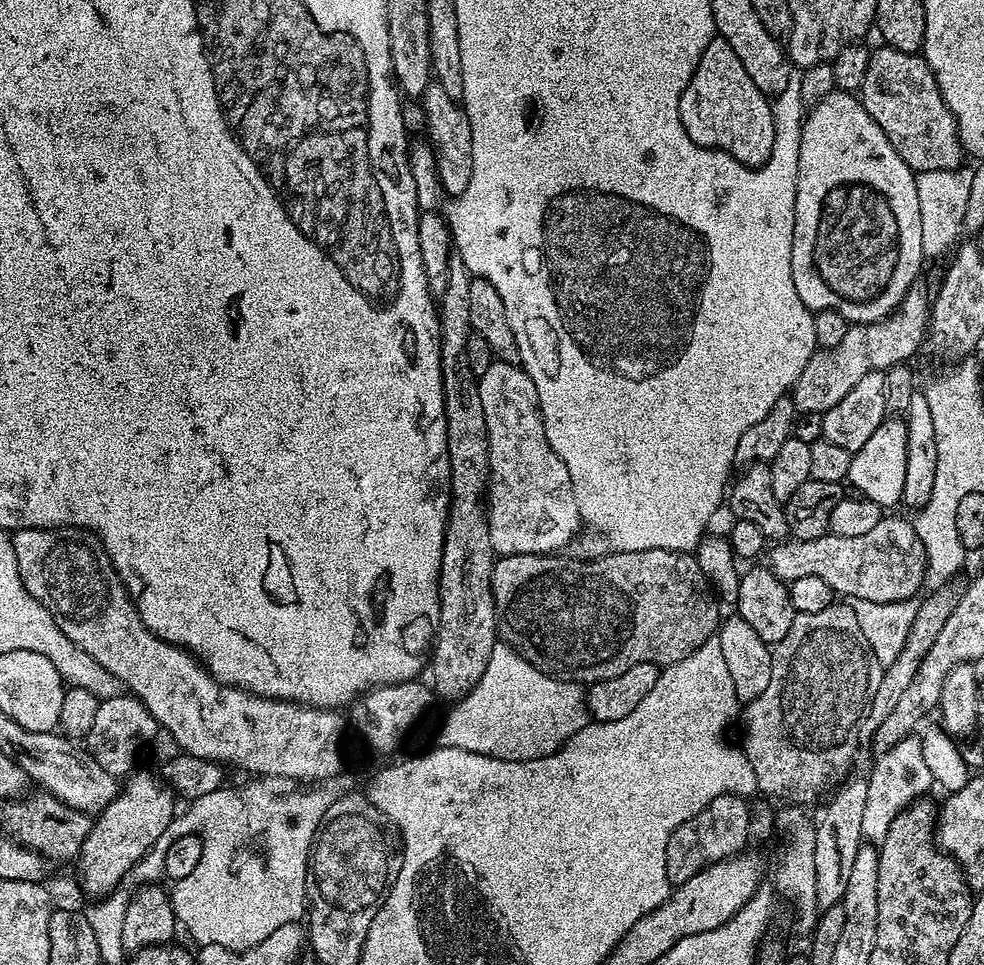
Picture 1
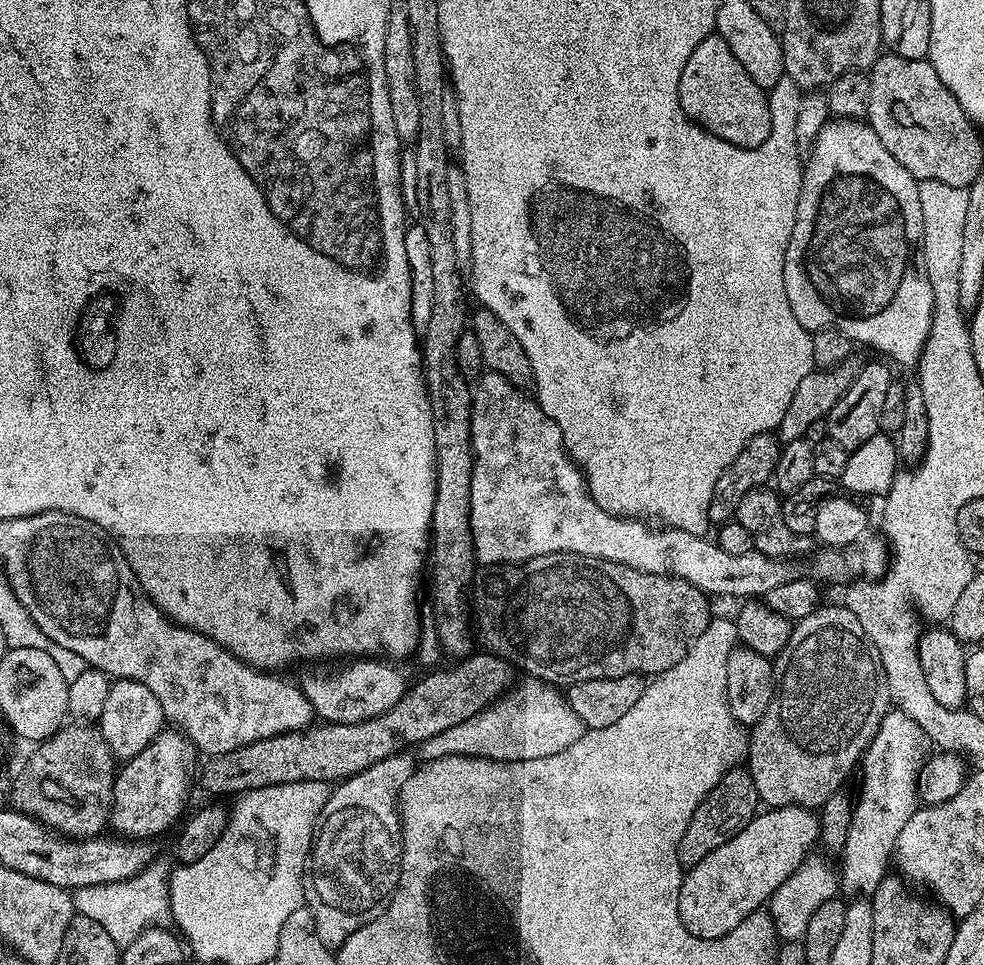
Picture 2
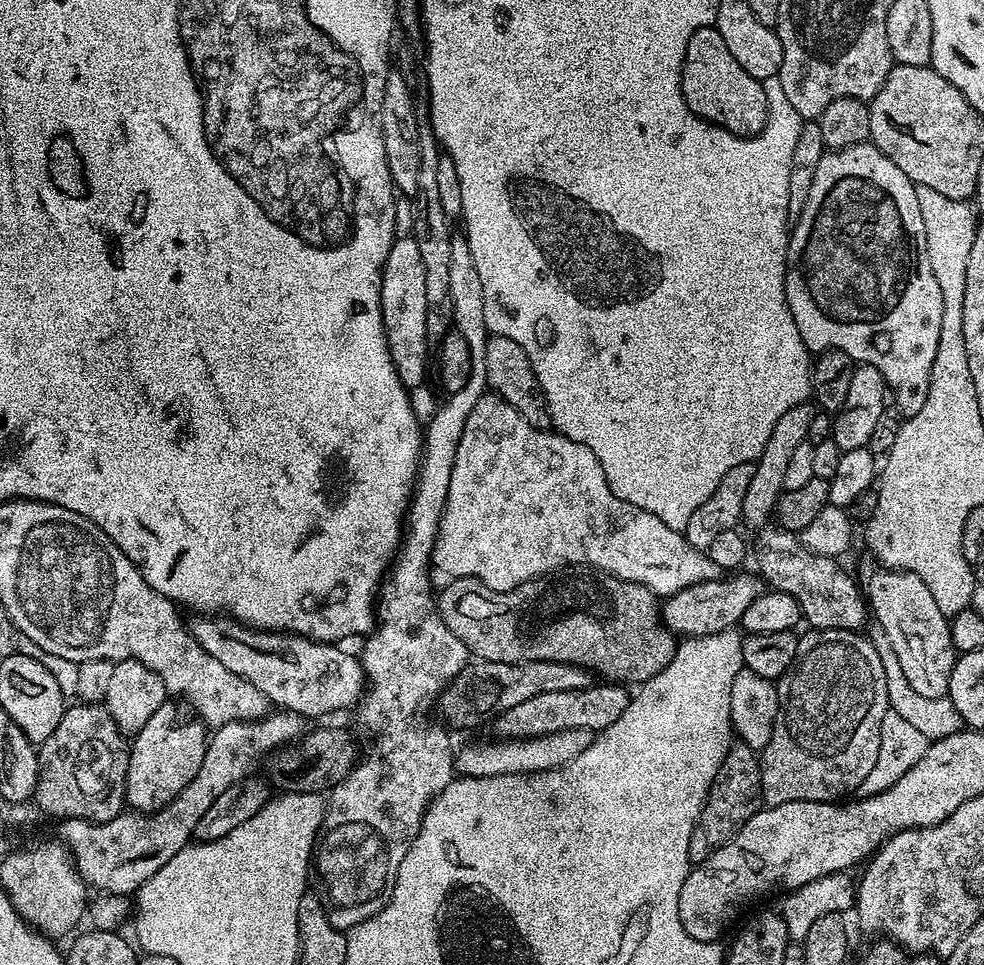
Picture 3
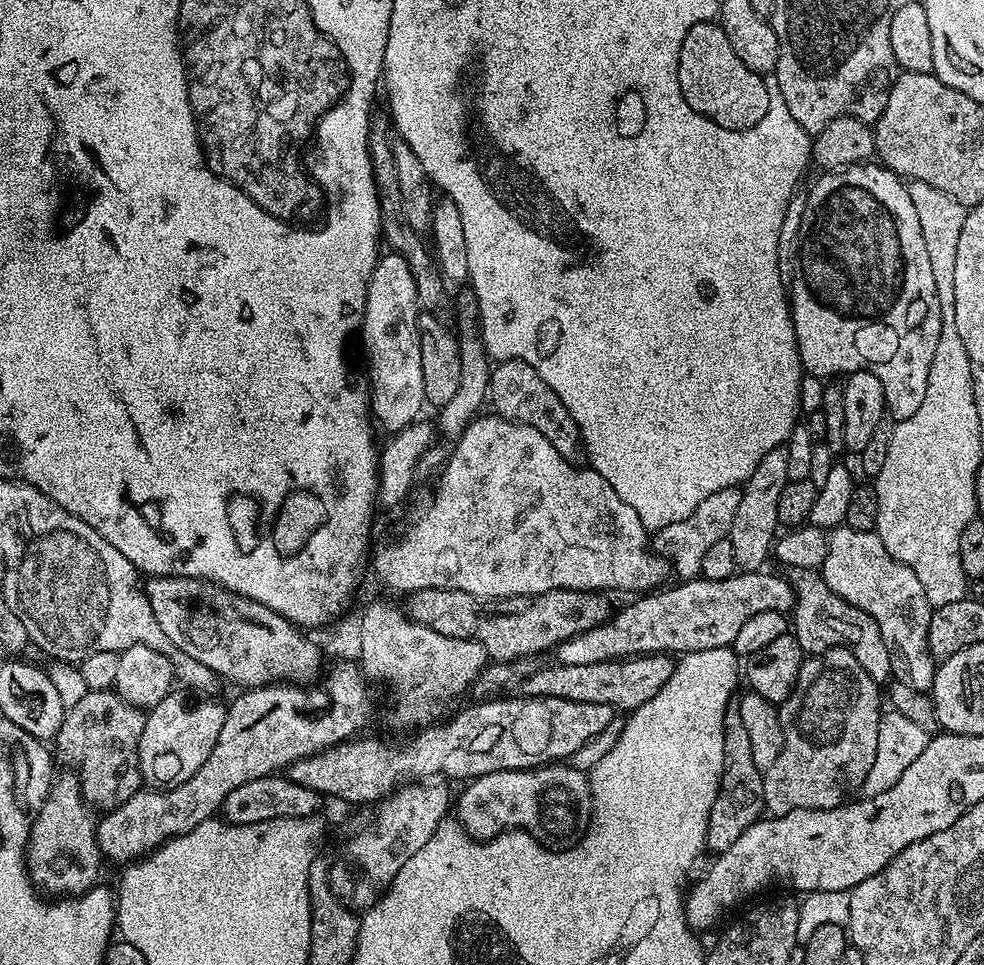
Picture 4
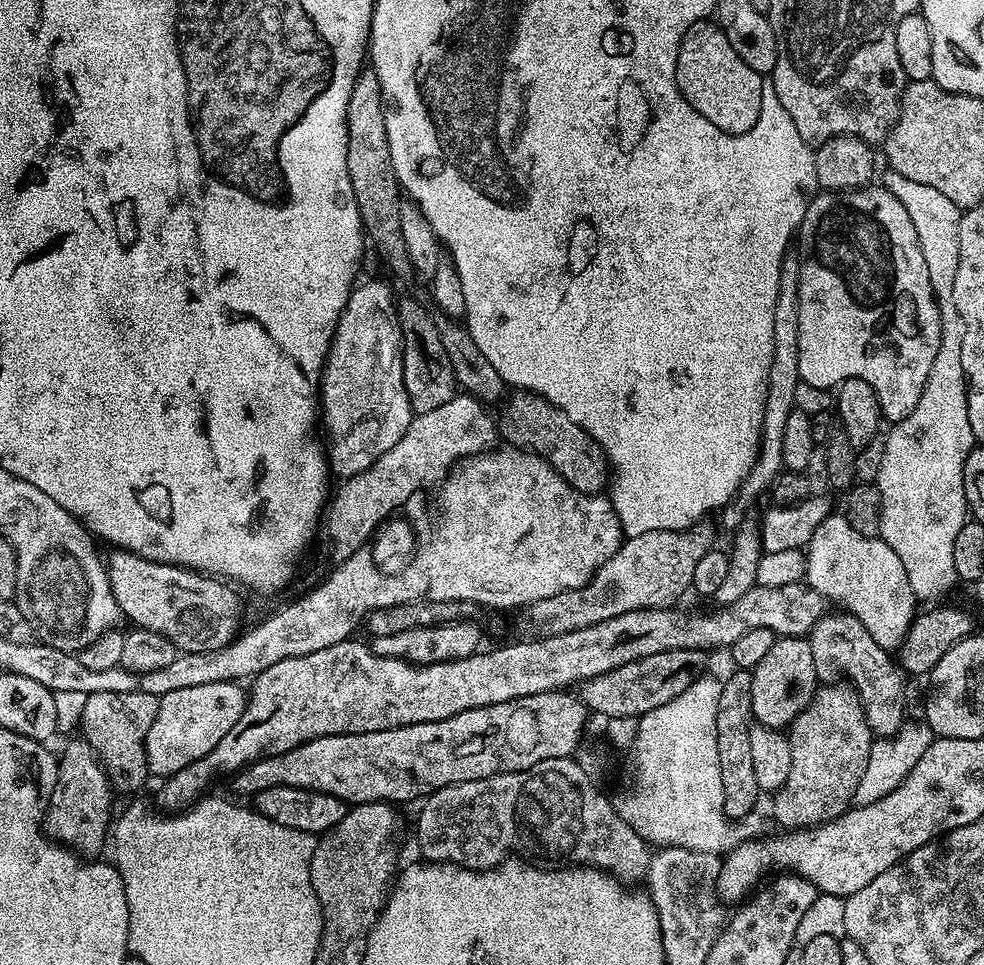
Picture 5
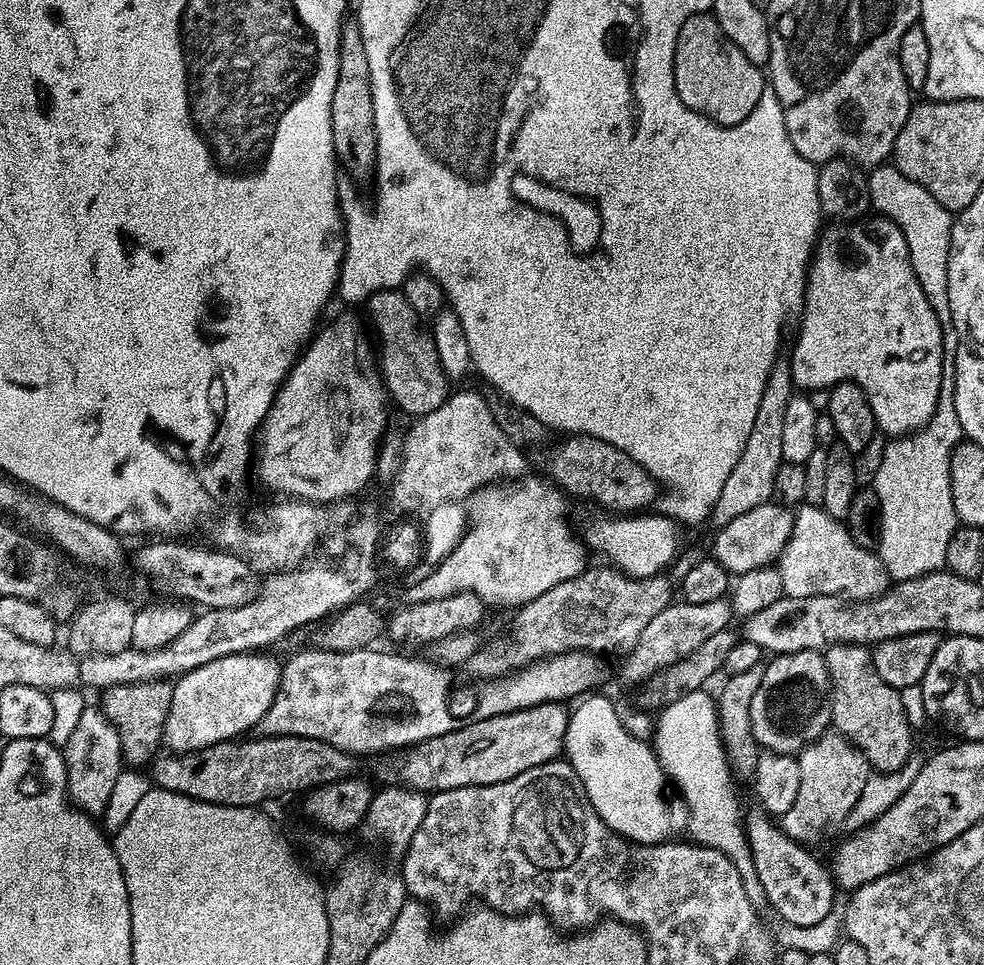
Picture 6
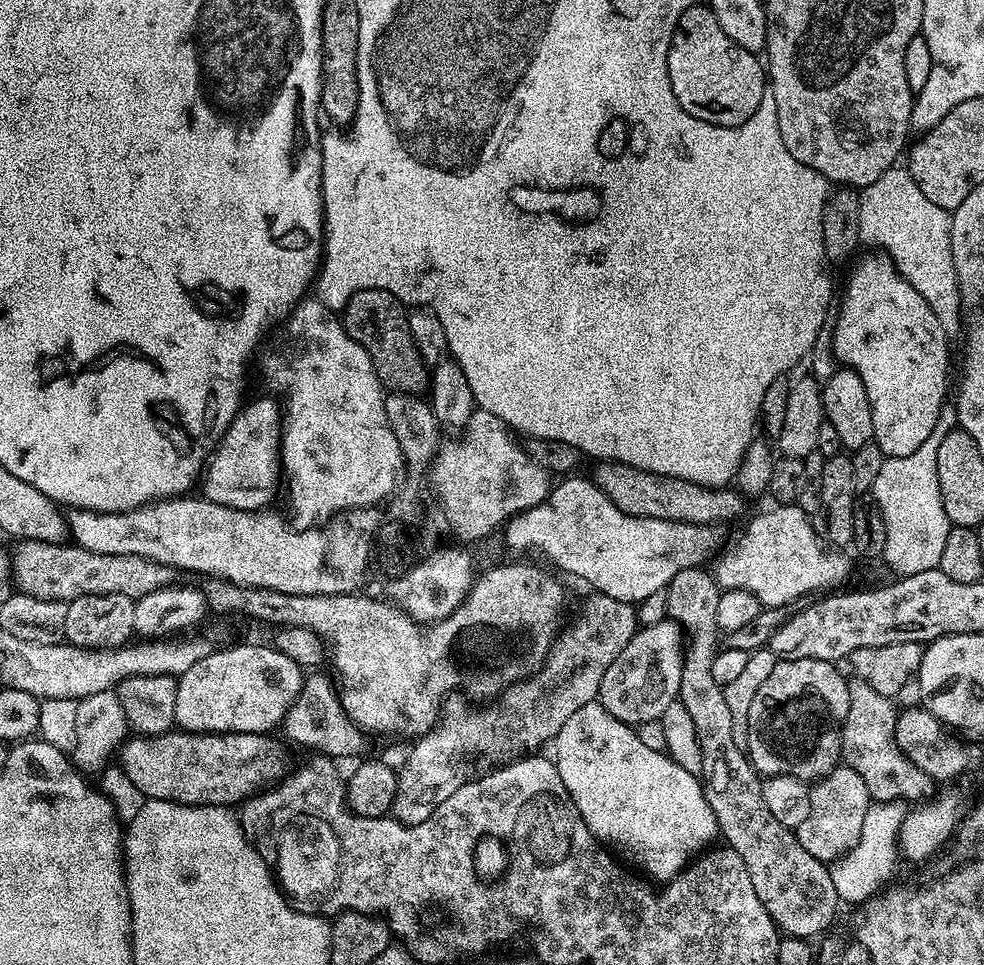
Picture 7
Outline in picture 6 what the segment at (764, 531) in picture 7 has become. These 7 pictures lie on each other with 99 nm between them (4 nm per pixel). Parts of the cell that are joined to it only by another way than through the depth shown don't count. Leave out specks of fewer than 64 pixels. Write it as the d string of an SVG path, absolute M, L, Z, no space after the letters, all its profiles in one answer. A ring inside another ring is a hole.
M801 503L792 518L792 536L786 542L778 561L784 595L794 598L807 596L846 596L850 600L871 600L883 596L890 587L890 577L884 563L871 548L863 548L854 542L847 523L834 519L823 507Z

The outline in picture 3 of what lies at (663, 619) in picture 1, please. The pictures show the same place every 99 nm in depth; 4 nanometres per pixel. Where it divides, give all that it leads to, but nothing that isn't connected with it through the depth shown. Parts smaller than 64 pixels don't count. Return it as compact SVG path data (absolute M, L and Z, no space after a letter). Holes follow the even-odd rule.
M549 574L535 580L527 580L525 584L519 584L514 590L506 590L505 592L495 592L485 588L482 582L478 582L474 578L457 576L447 581L448 588L442 589L441 592L439 589L436 596L436 611L439 612L442 622L446 622L450 634L454 634L454 638L458 638L458 642L462 642L462 646L466 646L473 657L481 656L481 661L484 662L520 664L523 660L541 660L542 662L573 664L579 668L585 668L587 672L591 672L605 681L619 682L625 686L645 684L650 678L654 678L654 674L658 674L662 670L666 670L666 666L670 666L670 662L676 653L678 640L670 629L664 627L661 601L649 588L634 582L626 582L622 578L607 574L584 574L588 576L564 575L568 574Z

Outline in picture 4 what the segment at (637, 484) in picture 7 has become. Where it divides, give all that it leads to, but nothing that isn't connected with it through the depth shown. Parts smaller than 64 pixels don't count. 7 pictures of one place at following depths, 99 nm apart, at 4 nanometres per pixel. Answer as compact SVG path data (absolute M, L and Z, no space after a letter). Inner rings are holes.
M521 360L499 361L488 374L488 400L496 407L493 408L495 415L534 426L534 430L538 430L538 434L542 434L542 438L546 438L546 442L550 442L550 446L554 446L554 450L562 454L562 458L575 461L576 455L581 455L582 441L574 418L570 418L558 394L554 394L554 390L546 386L546 382L542 382L534 366Z

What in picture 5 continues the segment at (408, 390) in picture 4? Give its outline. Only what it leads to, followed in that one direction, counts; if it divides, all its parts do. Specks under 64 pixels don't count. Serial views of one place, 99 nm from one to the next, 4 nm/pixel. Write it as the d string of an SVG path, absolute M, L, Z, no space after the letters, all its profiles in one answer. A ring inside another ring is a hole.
M380 280L357 283L348 296L332 335L332 345L328 348L328 358L324 361L320 378L318 400L322 405L322 422L324 418L328 436L332 439L332 449L328 448L326 455L331 471L335 475L337 472L340 478L357 476L374 466L374 462L378 462L378 458L382 458L382 454L391 450L398 438L406 434L406 426L410 426L414 415L402 378L402 346L396 301L391 286Z

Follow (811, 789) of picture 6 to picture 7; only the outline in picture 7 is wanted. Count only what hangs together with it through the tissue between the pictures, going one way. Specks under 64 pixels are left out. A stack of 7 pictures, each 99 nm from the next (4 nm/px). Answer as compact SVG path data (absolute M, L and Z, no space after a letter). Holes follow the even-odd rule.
M838 766L829 776L811 785L810 814L802 826L794 829L798 842L814 858L825 862L835 862L845 856L860 841L862 822L873 803L872 795L866 790L866 782L852 768Z

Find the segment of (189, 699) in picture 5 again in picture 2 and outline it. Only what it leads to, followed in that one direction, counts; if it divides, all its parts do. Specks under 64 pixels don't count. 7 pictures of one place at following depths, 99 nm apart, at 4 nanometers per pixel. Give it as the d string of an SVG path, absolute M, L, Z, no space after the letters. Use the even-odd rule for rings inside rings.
M179 730L159 732L142 754L134 754L134 758L123 761L117 771L112 795L111 831L116 831L113 833L120 838L148 842L153 839L151 836L158 836L167 828L175 829L185 815L188 787L194 784L197 772L198 753L190 738Z

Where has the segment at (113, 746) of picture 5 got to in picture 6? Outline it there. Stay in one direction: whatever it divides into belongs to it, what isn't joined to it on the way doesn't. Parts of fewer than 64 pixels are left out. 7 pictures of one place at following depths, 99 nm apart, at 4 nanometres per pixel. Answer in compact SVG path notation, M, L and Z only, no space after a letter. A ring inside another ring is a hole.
M165 679L153 681L141 681L138 684L116 684L112 688L103 689L104 696L98 701L99 707L106 714L106 718L118 730L120 745L124 751L123 763L151 765L158 749L161 747L164 739L164 723L166 714L170 714L170 698L172 697L172 684Z

